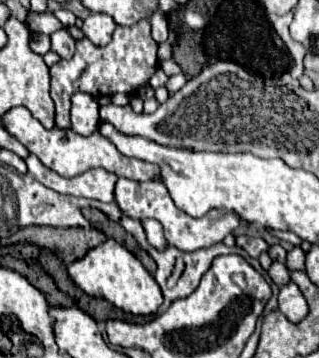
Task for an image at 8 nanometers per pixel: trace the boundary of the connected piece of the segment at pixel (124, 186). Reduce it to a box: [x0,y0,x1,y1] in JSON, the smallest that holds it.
[115,179,239,251]

